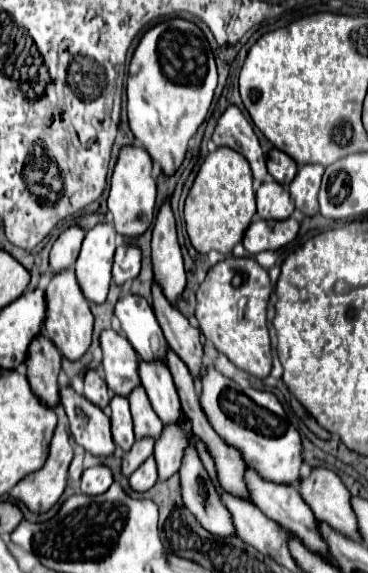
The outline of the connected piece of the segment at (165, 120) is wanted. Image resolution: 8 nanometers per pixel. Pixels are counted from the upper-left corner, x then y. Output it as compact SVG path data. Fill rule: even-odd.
M172 17L162 23L156 23L152 29L148 29L142 35L128 67L128 83L126 83L128 121L134 137L150 153L150 157L160 163L166 175L176 173L176 169L182 165L188 141L192 139L192 135L198 131L198 127L204 123L208 115L216 83L218 83L216 61L204 31L196 23L182 17Z

